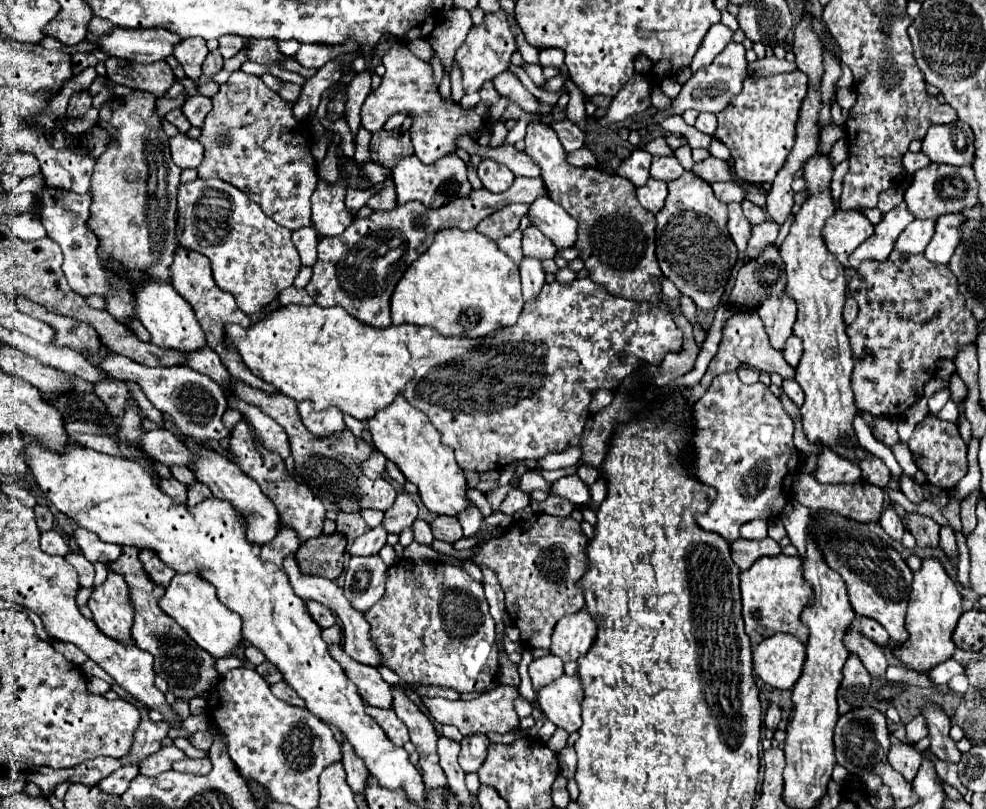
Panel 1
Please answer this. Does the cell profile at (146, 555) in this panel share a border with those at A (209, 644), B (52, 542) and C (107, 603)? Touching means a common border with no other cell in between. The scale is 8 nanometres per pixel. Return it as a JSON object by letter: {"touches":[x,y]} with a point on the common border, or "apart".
{"A":{"touches":[170,580]},"B":"apart","C":"apart"}

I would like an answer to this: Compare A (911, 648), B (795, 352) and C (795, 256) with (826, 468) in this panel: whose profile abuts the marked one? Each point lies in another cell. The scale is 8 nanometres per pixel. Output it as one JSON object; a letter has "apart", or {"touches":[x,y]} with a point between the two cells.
{"A":"apart","B":"apart","C":{"touches":[839,453]}}

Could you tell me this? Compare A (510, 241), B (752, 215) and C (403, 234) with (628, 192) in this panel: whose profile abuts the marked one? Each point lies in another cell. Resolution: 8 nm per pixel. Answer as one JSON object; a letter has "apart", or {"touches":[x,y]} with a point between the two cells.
{"A":"apart","B":"apart","C":{"touches":[544,183]}}

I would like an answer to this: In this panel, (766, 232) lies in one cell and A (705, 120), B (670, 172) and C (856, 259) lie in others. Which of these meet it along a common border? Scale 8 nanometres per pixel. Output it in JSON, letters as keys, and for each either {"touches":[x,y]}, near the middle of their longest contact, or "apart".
{"A":"apart","B":"apart","C":"apart"}

